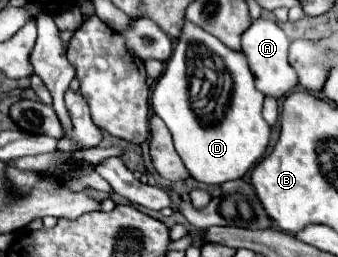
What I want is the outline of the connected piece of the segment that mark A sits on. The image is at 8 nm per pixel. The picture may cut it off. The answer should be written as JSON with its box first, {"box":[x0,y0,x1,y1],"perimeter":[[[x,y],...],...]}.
{"box":[242,19,298,99],"perimeter":[[[268,19],[252,21],[252,25],[242,35],[242,51],[256,79],[256,87],[268,97],[280,99],[298,85],[298,75],[288,63],[288,47],[290,47],[290,39],[284,35],[284,31],[274,21],[268,21]]]}

